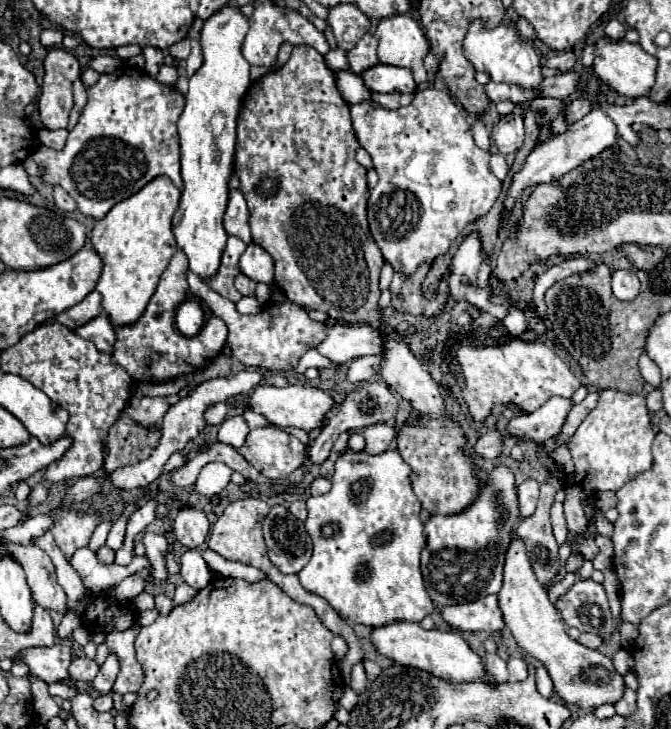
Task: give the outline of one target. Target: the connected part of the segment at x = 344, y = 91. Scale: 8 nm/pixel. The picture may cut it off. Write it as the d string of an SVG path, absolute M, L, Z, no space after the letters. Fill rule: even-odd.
M338 72L336 74L336 86L338 86L342 98L348 104L356 104L356 102L362 102L362 100L370 100L372 98L370 90L362 84L362 78L356 76L356 74Z

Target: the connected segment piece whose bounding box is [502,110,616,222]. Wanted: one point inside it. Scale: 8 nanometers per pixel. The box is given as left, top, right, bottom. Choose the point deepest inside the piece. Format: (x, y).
(585, 139)

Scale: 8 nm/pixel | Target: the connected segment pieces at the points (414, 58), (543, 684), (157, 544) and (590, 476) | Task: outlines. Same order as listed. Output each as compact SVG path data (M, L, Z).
M396 14L380 20L376 28L378 60L390 66L404 66L414 72L417 85L427 81L422 60L430 52L428 40L412 14Z
M538 666L538 668L536 668L536 688L538 688L538 692L540 692L544 698L548 698L548 696L554 694L552 680L550 680L550 676L548 676L548 672L546 672L544 666Z
M144 532L142 544L146 548L146 556L152 564L152 578L156 582L162 582L168 578L166 572L166 554L168 554L168 538L164 534L156 532Z
M602 390L596 408L582 420L568 448L574 458L574 478L580 484L582 494L566 494L564 514L568 528L574 534L582 534L588 528L580 500L588 498L594 490L618 490L626 480L632 480L638 472L644 472L652 464L654 428L646 410L644 396L624 394L618 390Z

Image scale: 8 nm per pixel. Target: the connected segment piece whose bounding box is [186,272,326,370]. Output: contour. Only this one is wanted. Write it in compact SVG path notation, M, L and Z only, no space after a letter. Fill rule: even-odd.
M192 272L186 274L186 280L190 286L190 292L200 296L206 302L206 306L210 308L210 312L214 312L214 316L218 316L228 326L228 344L232 346L232 356L238 358L246 366L258 366L258 368L266 368L266 370L294 368L294 364L298 364L298 358L308 348L318 344L322 340L322 336L326 336L326 324L310 320L306 310L298 308L296 304L290 304L288 300L280 306L274 302L268 302L268 304L264 304L264 308L258 314L246 316L236 310L234 302L222 298L214 290L210 290L208 284L202 284L202 280L198 280L198 276L194 276Z

